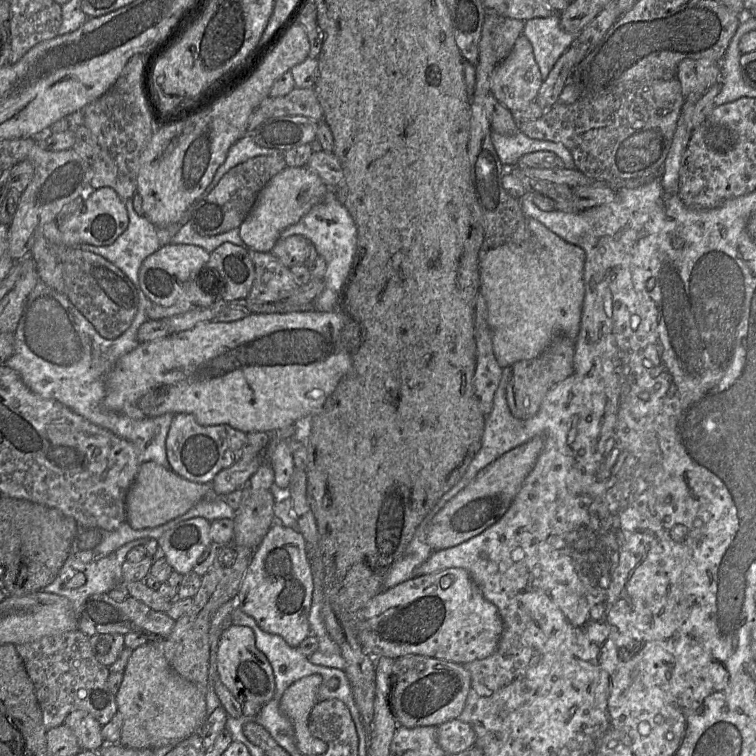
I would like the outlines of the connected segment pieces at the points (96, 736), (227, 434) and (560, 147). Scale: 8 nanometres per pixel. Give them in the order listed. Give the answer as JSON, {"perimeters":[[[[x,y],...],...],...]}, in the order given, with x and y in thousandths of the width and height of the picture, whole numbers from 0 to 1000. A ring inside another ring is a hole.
{"perimeters":[[[[97,940],[89,946],[85,956],[97,967],[108,991],[130,993],[139,984],[135,959],[119,943]]],[[[233,548],[218,585],[224,619],[249,636],[279,640],[291,623],[319,607],[325,579],[325,573],[302,562],[267,563],[251,548]]],[[[651,173],[649,187],[663,216],[669,222],[685,218],[688,209],[694,204],[725,200],[743,212],[745,222],[761,224],[755,201],[742,189],[704,184],[689,173],[677,179],[664,179]]]]}

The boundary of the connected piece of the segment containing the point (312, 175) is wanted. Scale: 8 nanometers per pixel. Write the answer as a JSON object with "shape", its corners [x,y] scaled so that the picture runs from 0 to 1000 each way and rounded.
{"shape":[[[378,220],[352,242],[316,299],[316,311],[324,327],[341,333],[357,333],[373,306],[393,295],[414,272],[423,269],[435,250],[419,229],[407,221]]]}

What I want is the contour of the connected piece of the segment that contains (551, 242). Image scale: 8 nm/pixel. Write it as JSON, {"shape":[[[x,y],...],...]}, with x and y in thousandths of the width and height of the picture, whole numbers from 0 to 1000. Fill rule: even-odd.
{"shape":[[[698,290],[698,299],[704,308],[701,317],[642,331],[635,343],[635,390],[644,402],[652,466],[664,488],[689,476],[709,474],[739,443],[762,451],[767,435],[772,396],[772,332],[742,316],[712,291]]]}

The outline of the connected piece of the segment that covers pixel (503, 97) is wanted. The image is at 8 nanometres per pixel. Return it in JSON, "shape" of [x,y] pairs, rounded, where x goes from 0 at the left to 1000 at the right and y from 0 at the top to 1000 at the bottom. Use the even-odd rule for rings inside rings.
{"shape":[[[689,46],[675,71],[653,91],[649,124],[680,149],[697,144],[709,132],[717,110],[704,58]]]}

